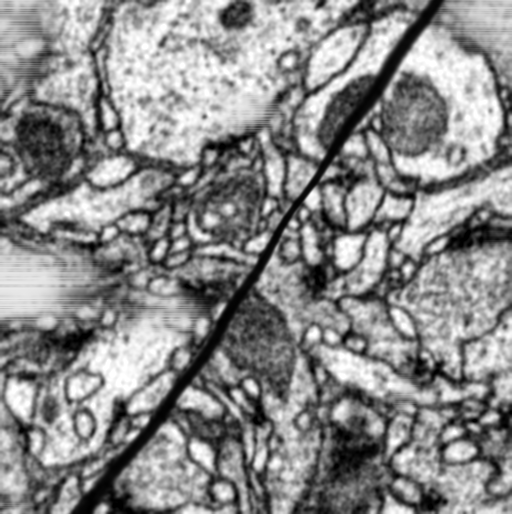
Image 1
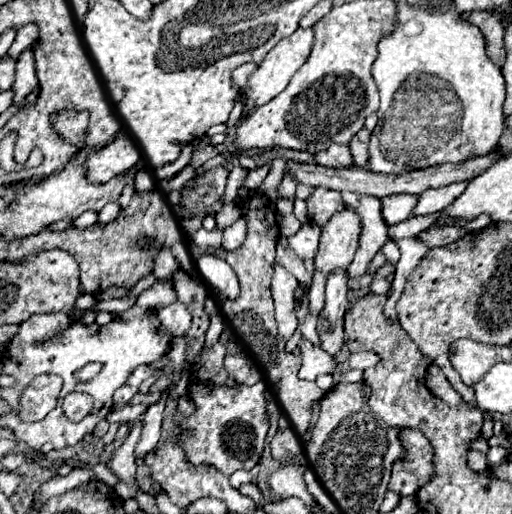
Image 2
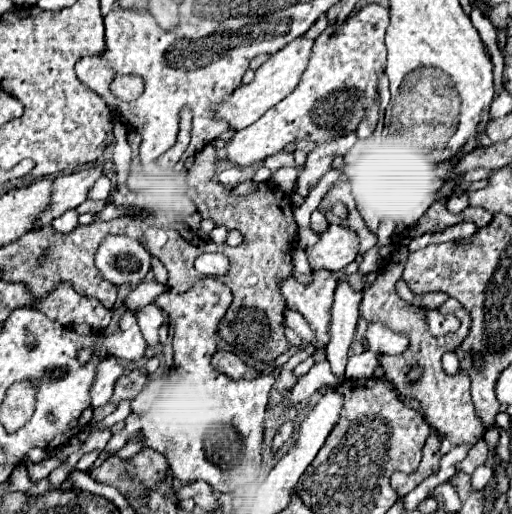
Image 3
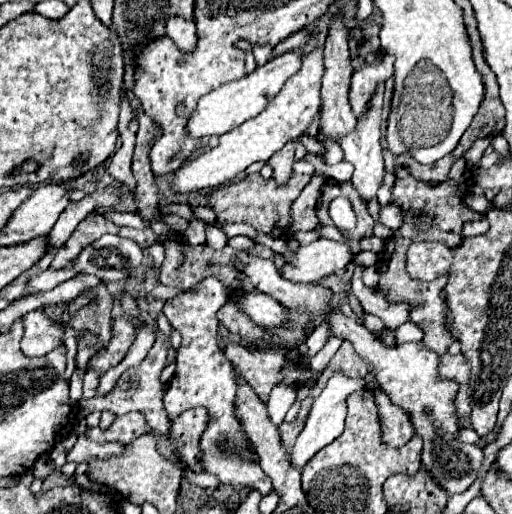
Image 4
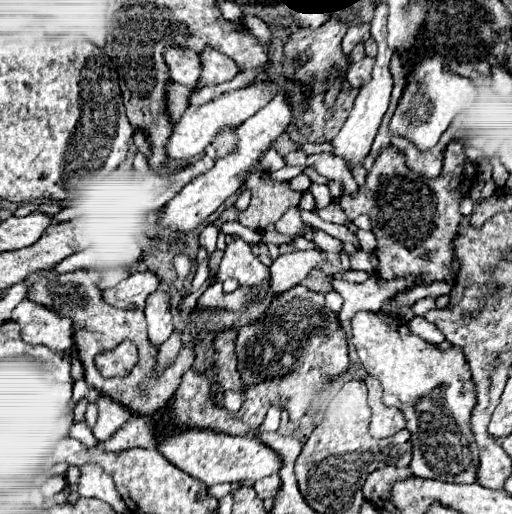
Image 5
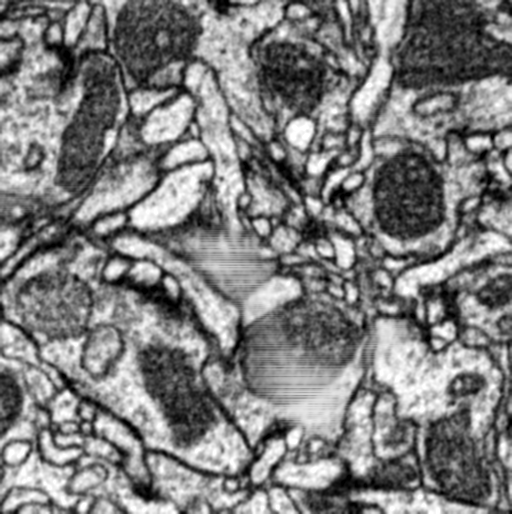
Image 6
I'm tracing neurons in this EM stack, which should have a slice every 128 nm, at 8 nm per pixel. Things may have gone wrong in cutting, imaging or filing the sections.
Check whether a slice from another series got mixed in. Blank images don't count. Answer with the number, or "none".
none

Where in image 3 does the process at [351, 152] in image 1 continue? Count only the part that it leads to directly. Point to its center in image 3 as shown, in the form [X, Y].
[319, 161]

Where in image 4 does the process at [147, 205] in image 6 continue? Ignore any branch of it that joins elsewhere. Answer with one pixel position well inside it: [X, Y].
[290, 115]

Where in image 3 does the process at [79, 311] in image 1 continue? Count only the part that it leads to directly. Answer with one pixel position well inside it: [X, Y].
[146, 292]

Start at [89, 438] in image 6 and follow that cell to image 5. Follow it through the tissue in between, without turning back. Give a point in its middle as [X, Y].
[153, 489]

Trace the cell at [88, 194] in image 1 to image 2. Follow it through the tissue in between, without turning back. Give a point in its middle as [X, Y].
[66, 196]

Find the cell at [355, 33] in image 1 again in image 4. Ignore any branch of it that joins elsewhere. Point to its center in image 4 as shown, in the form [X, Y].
[225, 109]

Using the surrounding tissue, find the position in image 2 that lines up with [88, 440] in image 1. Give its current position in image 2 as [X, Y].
[82, 421]

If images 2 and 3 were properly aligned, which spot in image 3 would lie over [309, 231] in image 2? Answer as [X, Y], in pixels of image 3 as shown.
[323, 224]

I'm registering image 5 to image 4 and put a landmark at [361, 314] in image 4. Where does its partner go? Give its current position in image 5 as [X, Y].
[360, 306]

